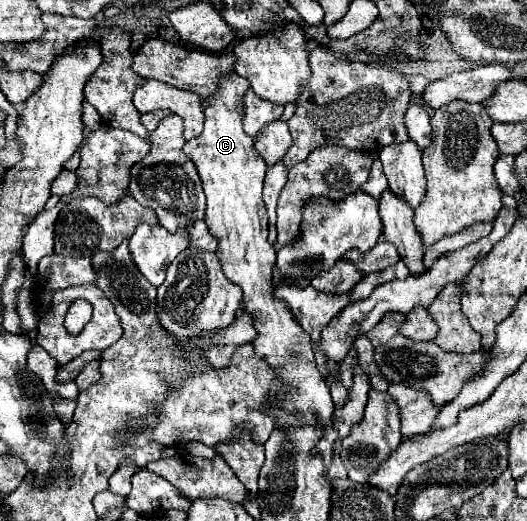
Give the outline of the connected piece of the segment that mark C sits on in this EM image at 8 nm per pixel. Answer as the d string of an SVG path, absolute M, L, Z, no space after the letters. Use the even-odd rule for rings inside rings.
M237 72L223 76L223 80L219 80L219 90L203 100L203 132L197 138L187 140L183 144L183 152L195 162L201 176L207 196L205 222L209 232L219 240L217 256L223 264L223 272L233 284L241 286L243 310L255 318L255 328L259 332L253 342L255 352L277 372L273 384L297 388L295 394L285 394L283 398L269 400L267 414L275 418L277 426L323 422L327 426L327 434L319 440L315 452L321 452L325 464L329 464L333 456L333 444L339 438L335 430L331 430L331 414L335 406L329 394L329 386L315 368L311 338L295 322L287 310L287 304L273 298L275 286L271 284L271 268L275 264L275 248L267 242L267 212L261 198L267 164L255 152L253 140L247 136L241 124L243 94L247 88L249 84L245 76L239 76ZM293 412L299 412L301 418L295 418Z

